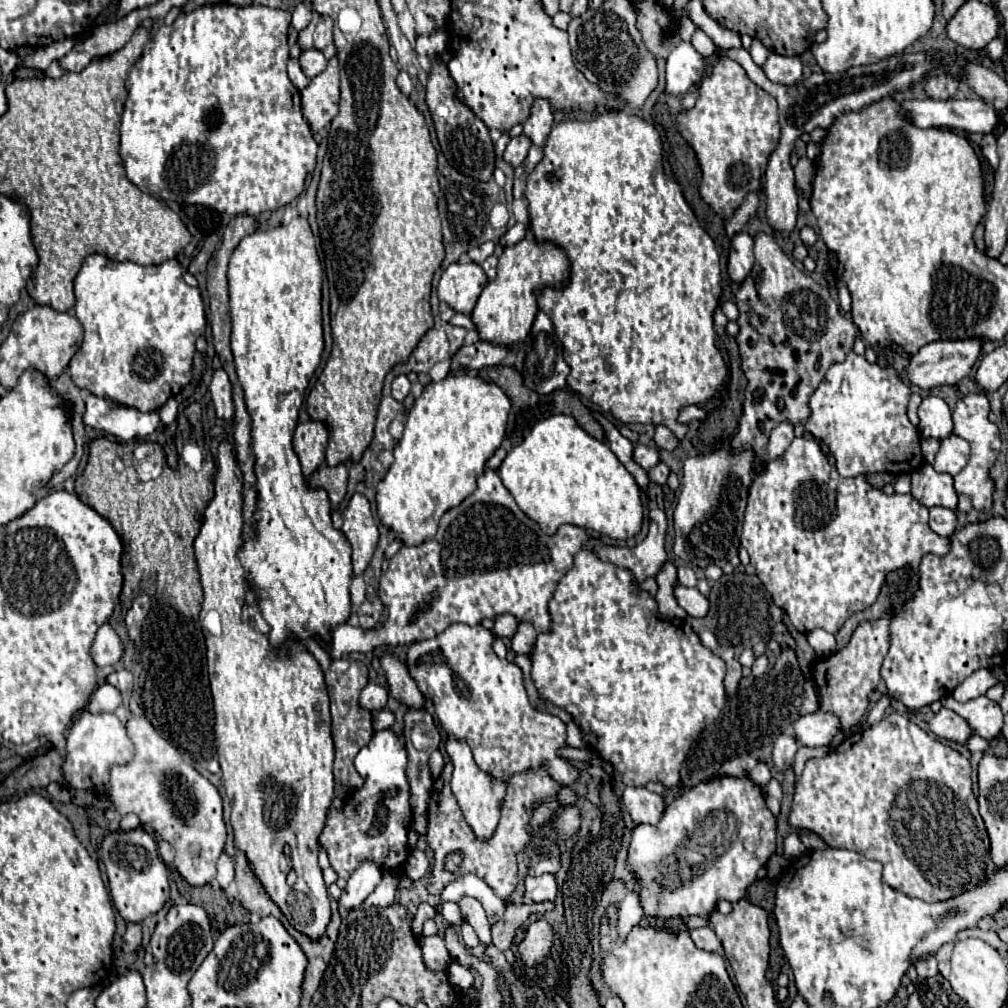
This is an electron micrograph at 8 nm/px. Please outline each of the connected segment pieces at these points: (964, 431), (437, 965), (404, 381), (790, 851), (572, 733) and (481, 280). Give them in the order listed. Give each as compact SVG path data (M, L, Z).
M970 394L970 396L964 396L962 400L958 400L954 414L952 414L952 418L954 418L952 432L966 438L972 448L972 456L968 460L968 466L958 476L954 476L954 490L958 494L970 496L970 502L972 502L974 510L978 510L978 512L988 512L992 508L994 480L990 478L990 470L992 470L996 456L998 456L998 450L1000 450L1000 432L998 432L998 426L988 420L988 410L990 410L988 398L984 394Z
M428 936L420 940L420 948L422 948L422 962L428 970L446 970L448 962L450 962L450 954L444 946L442 936Z
M404 374L396 376L394 382L392 382L392 396L394 396L398 402L402 402L408 392L410 392L410 380L408 380Z
M790 834L790 836L784 840L784 856L786 856L788 860L798 858L798 856L804 854L804 852L806 852L806 846L802 844L802 840L800 840L798 834Z
M574 720L568 722L568 744L574 746L574 748L584 748L586 746L584 738L582 738L582 730Z
M454 262L450 264L438 284L438 298L440 302L446 302L456 312L462 312L470 316L474 310L474 304L486 286L488 278L480 264L476 262Z

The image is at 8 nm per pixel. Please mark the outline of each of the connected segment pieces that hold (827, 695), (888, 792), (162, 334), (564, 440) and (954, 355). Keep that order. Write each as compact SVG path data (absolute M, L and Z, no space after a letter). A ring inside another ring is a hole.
M882 618L878 622L860 622L850 642L842 650L832 652L830 656L812 664L812 678L818 688L820 710L838 716L840 728L844 730L862 722L868 710L868 694L874 692L880 682L880 666L888 652L888 626L890 618Z
M898 712L884 716L872 728L852 734L826 756L806 762L794 792L790 824L818 834L832 848L848 848L882 862L886 868L882 880L910 898L926 902L948 900L980 886L986 878L990 840L972 794L968 758Z
M90 254L74 278L74 294L74 310L84 326L84 342L70 360L68 370L78 388L140 412L152 412L190 382L192 356L196 352L194 342L206 332L206 314L202 312L200 290L184 282L182 266L176 258L158 266L140 266L134 262L112 262L102 254Z
M550 416L542 422L538 422L532 432L520 442L520 446L514 446L504 462L498 468L498 474L508 488L508 492L514 496L520 510L538 526L544 534L556 534L556 530L562 524L576 524L582 526L594 534L608 536L612 540L626 540L640 532L644 522L644 502L640 486L634 482L634 476L618 462L616 454L610 450L606 442L590 438L572 416Z
M972 338L972 340L956 340L956 342L930 342L926 346L922 346L918 350L918 354L914 358L908 360L908 366L906 366L906 376L910 380L910 384L922 388L922 390L932 390L932 388L938 388L938 386L944 386L944 384L956 384L958 380L962 380L964 376L968 376L968 372L972 370L978 354L980 354L980 346L982 342L978 338Z

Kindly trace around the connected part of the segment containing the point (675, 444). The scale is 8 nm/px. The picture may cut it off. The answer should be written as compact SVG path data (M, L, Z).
M656 426L654 440L656 440L658 448L662 448L662 450L676 450L676 448L680 448L680 440L666 426Z

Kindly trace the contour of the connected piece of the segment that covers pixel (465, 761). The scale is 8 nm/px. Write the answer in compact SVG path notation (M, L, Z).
M448 740L446 744L446 752L452 758L454 764L454 774L452 774L452 792L456 796L456 802L466 818L466 822L470 824L470 828L474 830L474 834L480 840L488 840L492 838L496 826L498 826L498 818L500 818L500 808L502 808L502 798L506 796L506 786L500 782L494 782L490 778L490 774L482 772L476 762L472 760L472 752L468 748L466 742L458 742L458 740Z

